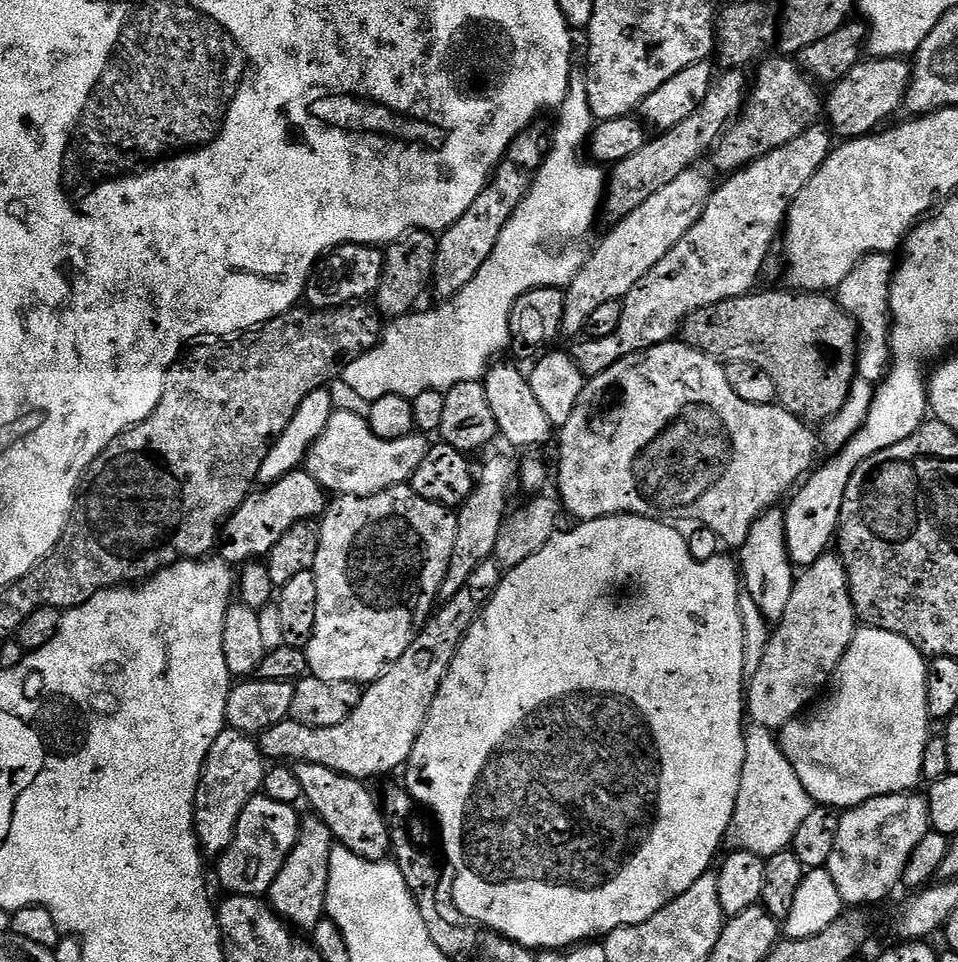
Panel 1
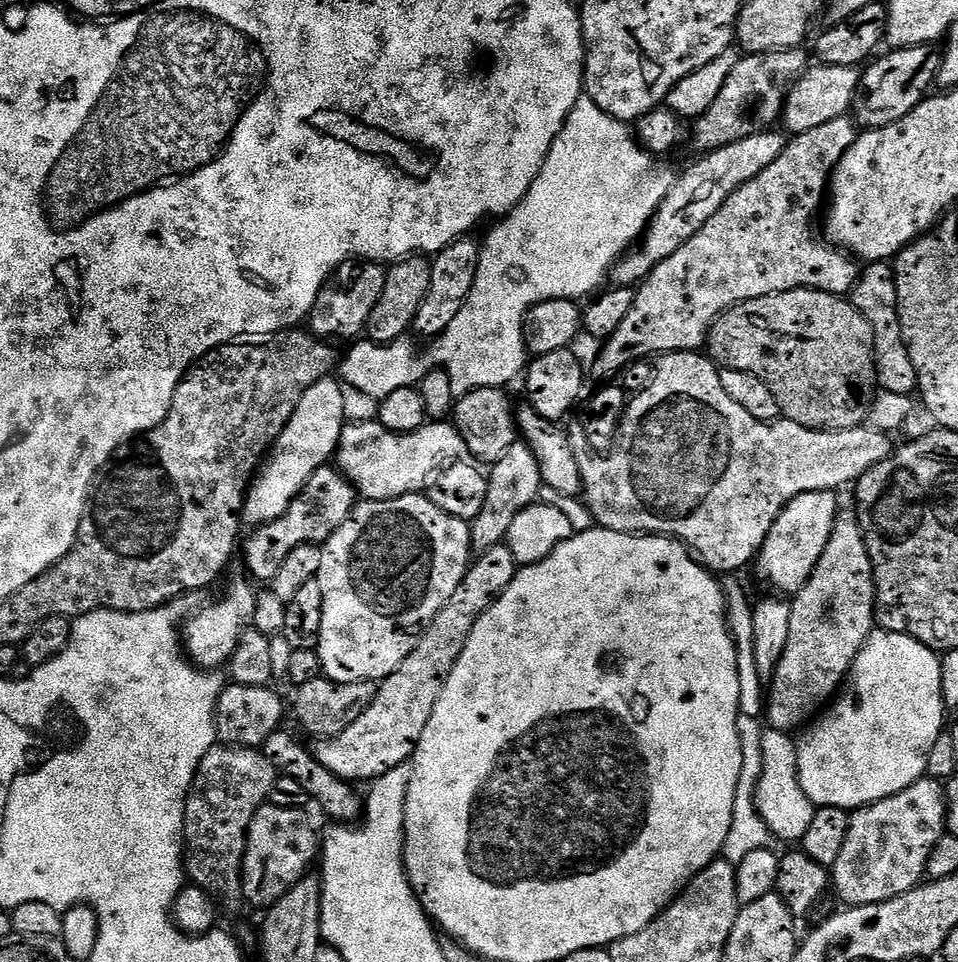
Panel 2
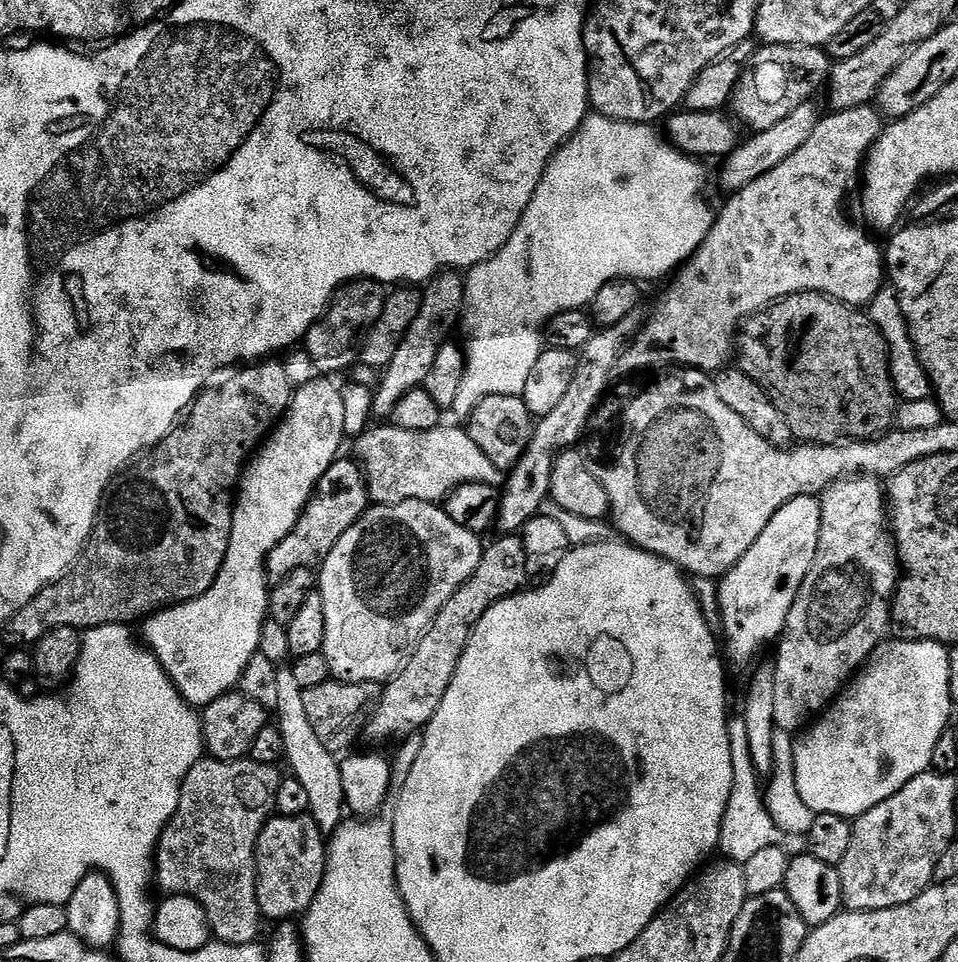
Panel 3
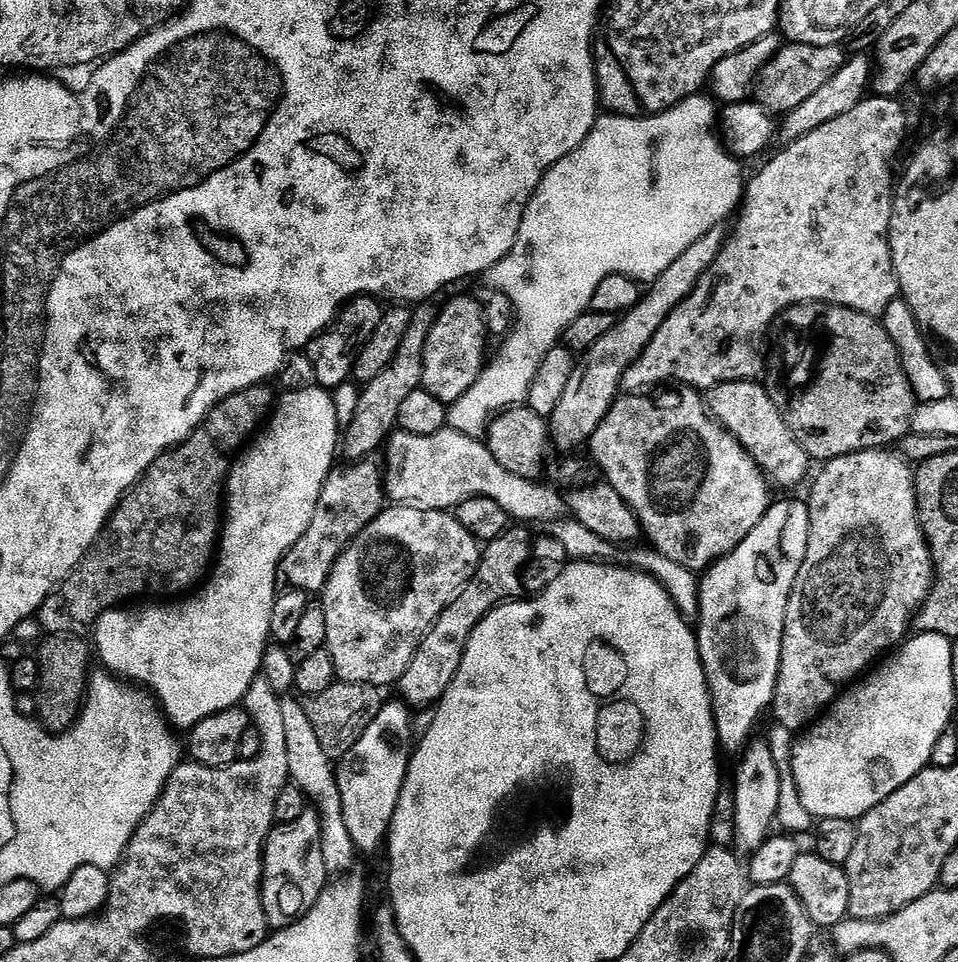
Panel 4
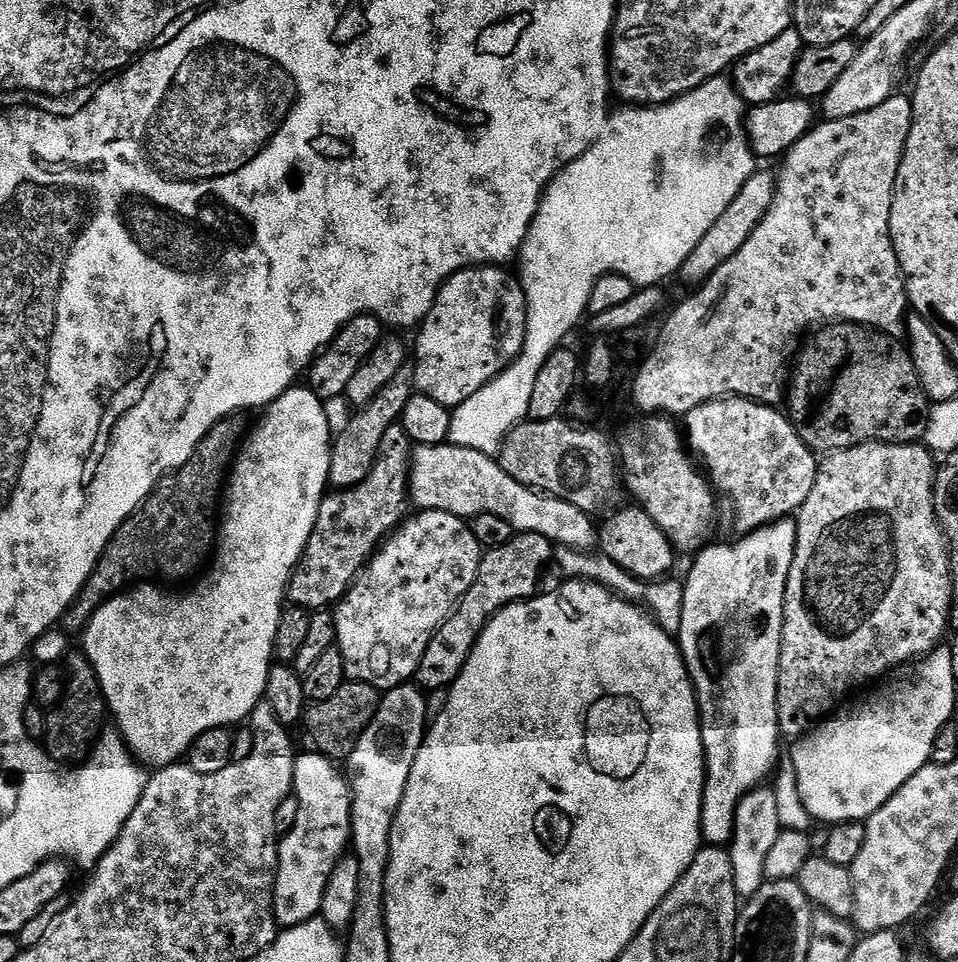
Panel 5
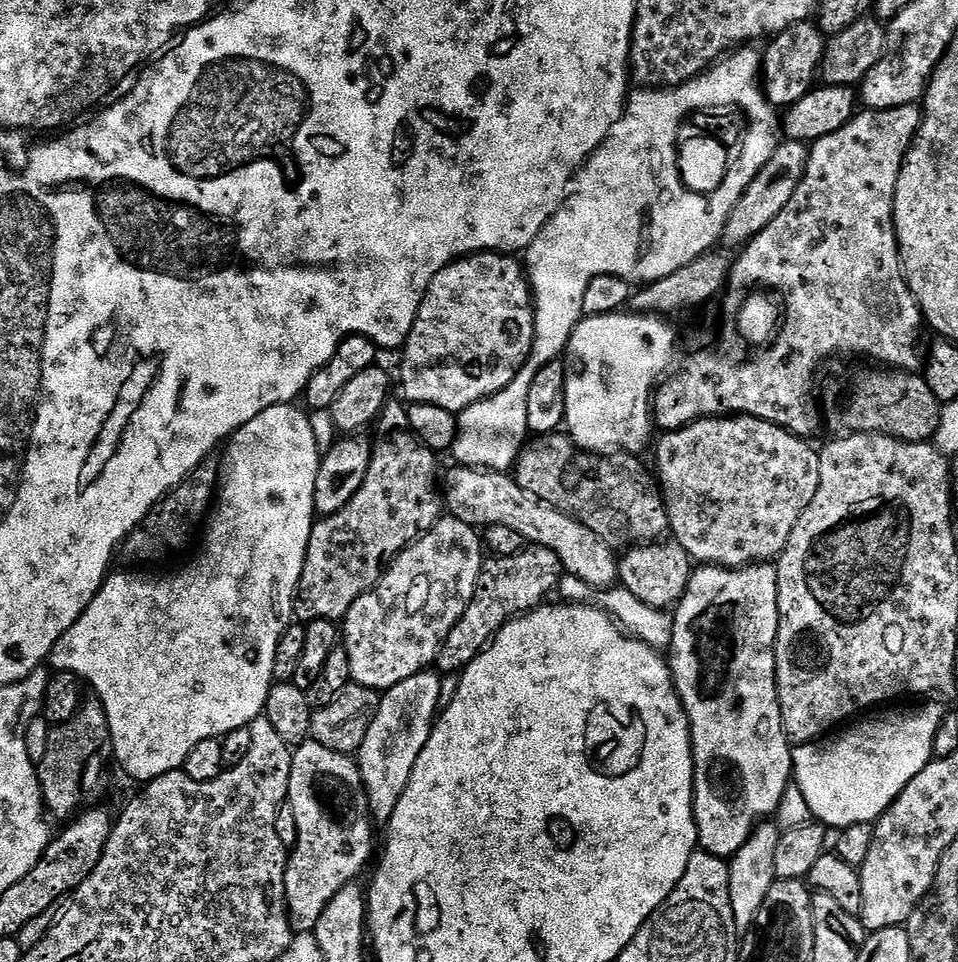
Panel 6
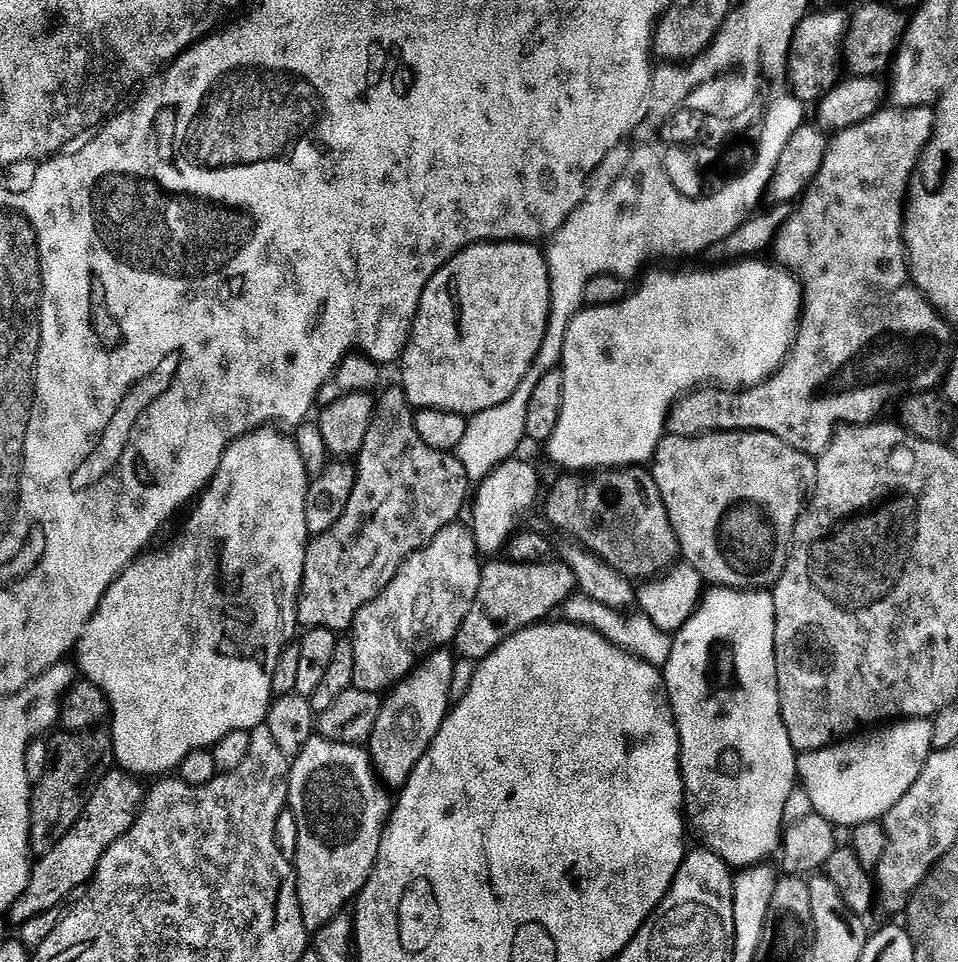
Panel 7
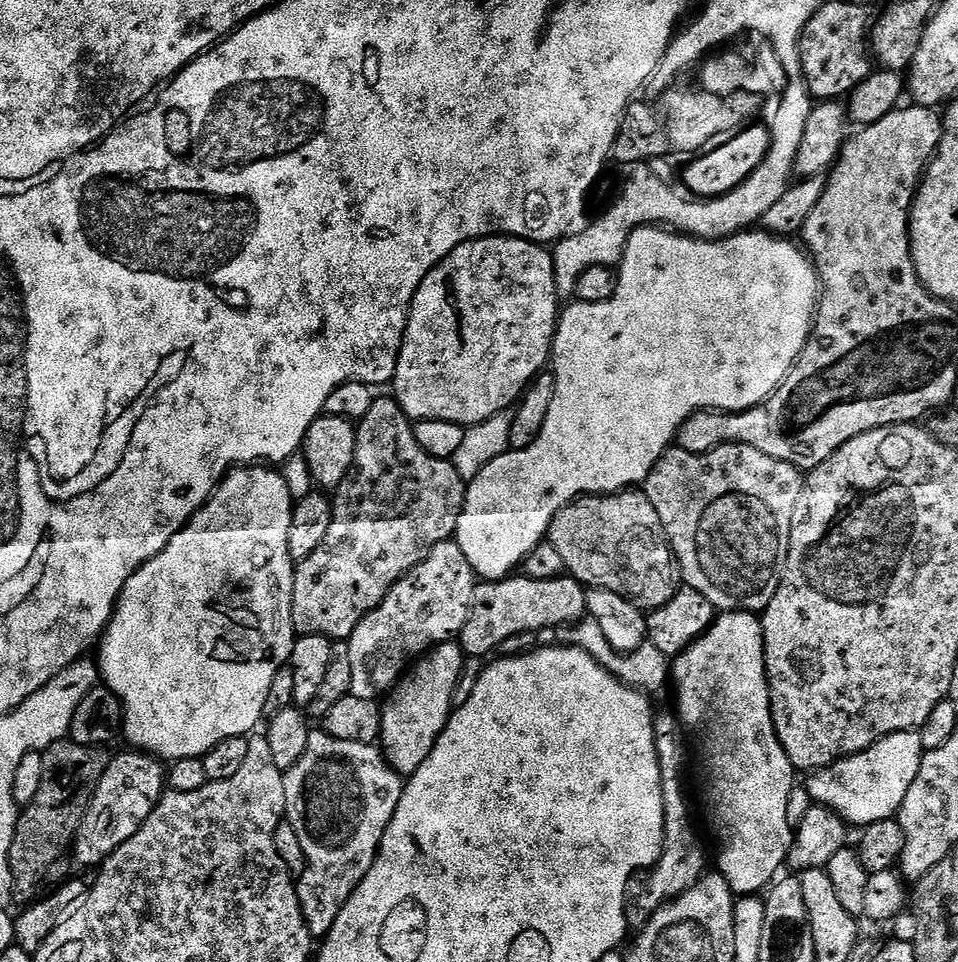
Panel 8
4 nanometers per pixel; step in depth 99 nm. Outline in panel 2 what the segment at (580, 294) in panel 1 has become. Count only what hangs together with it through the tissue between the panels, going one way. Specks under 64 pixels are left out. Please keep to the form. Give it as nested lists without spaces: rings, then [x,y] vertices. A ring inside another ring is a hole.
[[[769,130],[759,132],[750,138],[742,138],[742,142],[730,142],[730,146],[722,146],[717,152],[710,152],[699,157],[700,160],[693,168],[688,168],[684,173],[675,177],[671,190],[666,198],[658,206],[658,210],[652,215],[652,221],[648,223],[648,230],[642,239],[631,250],[624,253],[612,267],[610,280],[616,286],[636,286],[646,279],[678,246],[690,242],[714,214],[750,178],[758,178],[770,162],[774,162],[782,154],[786,143],[783,131]]]

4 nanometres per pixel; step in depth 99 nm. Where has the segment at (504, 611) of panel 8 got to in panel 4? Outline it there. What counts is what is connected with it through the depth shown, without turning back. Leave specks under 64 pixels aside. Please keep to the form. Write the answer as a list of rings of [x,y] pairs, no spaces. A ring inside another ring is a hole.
[[[512,526],[498,538],[485,543],[480,554],[480,565],[474,574],[474,578],[459,592],[442,610],[442,614],[436,620],[436,624],[422,638],[420,645],[416,647],[414,658],[402,674],[398,691],[399,699],[407,704],[409,709],[428,708],[440,703],[446,694],[450,682],[458,674],[458,666],[462,666],[462,658],[466,654],[466,646],[470,642],[470,634],[501,604],[507,604],[519,600],[524,592],[524,567],[528,560],[533,559],[534,536],[524,526]]]

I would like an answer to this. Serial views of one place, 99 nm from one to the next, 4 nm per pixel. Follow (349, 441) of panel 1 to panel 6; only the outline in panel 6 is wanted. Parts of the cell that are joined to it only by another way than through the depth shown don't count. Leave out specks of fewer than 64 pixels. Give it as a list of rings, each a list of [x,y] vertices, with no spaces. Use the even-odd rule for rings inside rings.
[[[452,466],[443,477],[442,496],[451,515],[477,530],[485,530],[492,524],[511,526],[529,545],[554,550],[564,564],[564,571],[574,578],[582,578],[593,590],[610,588],[618,580],[618,556],[592,530],[586,530],[582,522],[562,514],[554,506],[526,494],[511,475],[489,472],[479,468]]]

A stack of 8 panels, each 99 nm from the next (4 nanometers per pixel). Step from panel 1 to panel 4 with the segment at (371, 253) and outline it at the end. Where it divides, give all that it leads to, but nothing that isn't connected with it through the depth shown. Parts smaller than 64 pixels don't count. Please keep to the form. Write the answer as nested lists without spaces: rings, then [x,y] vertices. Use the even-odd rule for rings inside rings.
[[[356,296],[336,313],[335,320],[320,335],[309,342],[306,355],[312,363],[312,376],[316,379],[313,381],[319,387],[334,390],[353,379],[352,368],[356,365],[356,354],[364,349],[366,342],[370,342],[385,311],[385,305],[377,297]]]

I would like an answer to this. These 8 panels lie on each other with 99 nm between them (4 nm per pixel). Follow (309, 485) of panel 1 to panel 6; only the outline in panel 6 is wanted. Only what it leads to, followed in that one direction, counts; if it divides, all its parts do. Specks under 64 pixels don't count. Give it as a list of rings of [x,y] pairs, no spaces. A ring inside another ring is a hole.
[[[389,399],[380,411],[379,421],[374,428],[376,436],[372,445],[370,470],[366,474],[366,482],[362,482],[362,490],[358,490],[358,494],[354,494],[354,498],[346,502],[338,514],[317,519],[313,523],[300,584],[296,587],[294,616],[297,621],[343,621],[350,606],[354,606],[362,594],[369,592],[379,582],[386,565],[393,564],[402,550],[406,550],[419,536],[425,536],[442,519],[442,484],[438,479],[441,472],[440,464],[436,461],[439,460],[437,453],[430,451],[412,433],[408,408],[397,400]]]

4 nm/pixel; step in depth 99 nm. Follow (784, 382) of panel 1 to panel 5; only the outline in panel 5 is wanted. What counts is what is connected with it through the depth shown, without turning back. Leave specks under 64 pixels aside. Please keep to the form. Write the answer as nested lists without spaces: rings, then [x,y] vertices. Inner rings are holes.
[[[830,324],[821,327],[815,334],[809,335],[807,340],[808,345],[797,356],[795,353],[794,363],[790,368],[790,395],[786,400],[786,405],[788,404],[786,415],[808,448],[817,454],[827,454],[841,452],[844,448],[853,448],[859,444],[914,444],[925,435],[924,432],[928,425],[926,413],[929,411],[930,401],[924,395],[922,384],[918,382],[918,376],[914,370],[912,358],[903,343],[897,342],[893,337],[886,336],[874,328],[864,328],[860,324]]]

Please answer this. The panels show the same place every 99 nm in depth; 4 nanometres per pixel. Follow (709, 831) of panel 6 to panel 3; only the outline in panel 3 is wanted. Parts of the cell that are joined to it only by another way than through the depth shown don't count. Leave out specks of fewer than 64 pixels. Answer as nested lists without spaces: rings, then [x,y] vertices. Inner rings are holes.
[[[799,496],[786,502],[766,522],[766,530],[758,534],[758,542],[719,581],[718,612],[720,608],[720,624],[729,640],[728,652],[726,648],[729,665],[737,664],[740,668],[751,665],[752,656],[758,655],[771,640],[779,641],[784,635],[794,598],[818,550],[821,522],[822,510],[817,497]]]

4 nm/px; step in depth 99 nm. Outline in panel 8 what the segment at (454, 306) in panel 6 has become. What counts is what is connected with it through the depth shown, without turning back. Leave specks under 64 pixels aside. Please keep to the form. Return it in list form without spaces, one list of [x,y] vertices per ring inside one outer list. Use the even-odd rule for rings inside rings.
[[[483,236],[481,240],[471,240],[458,246],[446,258],[442,258],[442,262],[438,262],[438,266],[434,266],[430,274],[426,274],[426,278],[414,294],[412,309],[408,311],[406,334],[402,338],[402,350],[398,354],[396,377],[392,379],[390,385],[394,399],[402,406],[408,419],[413,422],[441,420],[471,426],[486,422],[486,418],[494,418],[494,414],[499,412],[508,412],[528,391],[529,384],[545,371],[549,363],[552,355],[552,339],[556,337],[558,313],[562,308],[559,302],[561,303],[556,290],[552,252],[547,247],[533,244],[531,240],[520,240],[516,236]]]

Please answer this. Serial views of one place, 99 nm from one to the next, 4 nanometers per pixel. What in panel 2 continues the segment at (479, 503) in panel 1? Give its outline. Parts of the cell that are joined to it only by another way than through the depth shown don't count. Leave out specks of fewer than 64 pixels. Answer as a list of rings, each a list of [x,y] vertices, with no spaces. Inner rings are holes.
[[[523,442],[510,446],[510,450],[506,450],[506,454],[502,454],[502,458],[498,458],[498,462],[491,465],[487,477],[486,501],[483,502],[478,516],[470,521],[472,550],[476,554],[505,543],[507,530],[513,525],[514,518],[518,517],[520,511],[537,503],[541,486],[538,462],[528,445]]]

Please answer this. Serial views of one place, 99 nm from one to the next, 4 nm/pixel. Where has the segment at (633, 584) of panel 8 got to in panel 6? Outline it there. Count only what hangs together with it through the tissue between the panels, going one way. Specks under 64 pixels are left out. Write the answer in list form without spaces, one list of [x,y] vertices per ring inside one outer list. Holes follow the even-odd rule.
[[[540,434],[525,443],[514,465],[514,479],[522,490],[526,490],[526,494],[534,494],[534,498],[582,522],[586,530],[598,534],[598,538],[602,538],[602,542],[609,544],[613,550],[627,550],[638,544],[659,541],[669,531],[668,511],[657,477],[640,459],[639,455],[630,452],[586,452],[567,434]]]

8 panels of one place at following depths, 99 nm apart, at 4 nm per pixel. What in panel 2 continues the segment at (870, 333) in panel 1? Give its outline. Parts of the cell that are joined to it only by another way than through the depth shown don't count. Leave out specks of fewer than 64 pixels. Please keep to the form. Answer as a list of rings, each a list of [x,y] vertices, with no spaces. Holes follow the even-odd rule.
[[[868,262],[863,265],[860,277],[853,286],[850,299],[852,304],[870,322],[874,330],[874,354],[876,355],[876,382],[883,391],[890,394],[912,396],[917,391],[914,362],[906,350],[902,338],[902,322],[898,318],[898,286],[896,270],[888,262]]]

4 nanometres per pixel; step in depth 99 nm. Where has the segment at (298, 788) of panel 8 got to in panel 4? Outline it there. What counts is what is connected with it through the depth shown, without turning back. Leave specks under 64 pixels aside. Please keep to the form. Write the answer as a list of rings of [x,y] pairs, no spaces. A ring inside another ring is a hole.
[[[309,810],[302,814],[302,818],[289,824],[276,824],[268,841],[264,843],[264,883],[262,885],[262,906],[268,919],[269,929],[279,930],[289,928],[296,920],[301,920],[318,902],[324,892],[330,877],[326,870],[326,862],[322,856],[322,842],[320,841],[320,817],[315,811]]]

